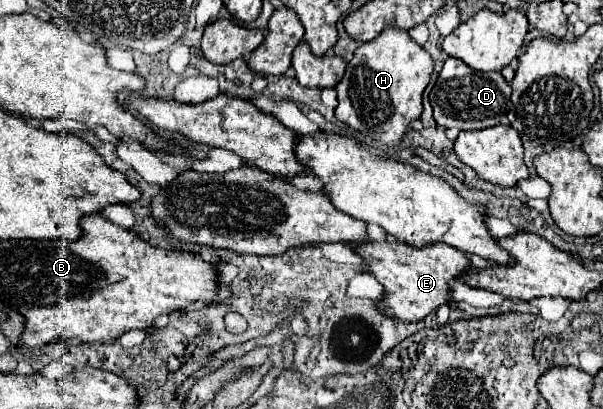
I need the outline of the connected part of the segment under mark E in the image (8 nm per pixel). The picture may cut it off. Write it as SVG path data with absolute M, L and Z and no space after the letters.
M366 240L362 246L356 246L354 252L364 260L368 274L372 274L384 286L384 296L376 302L378 312L402 322L420 322L440 304L448 304L448 282L460 276L470 264L464 252L444 242L416 248L398 240Z

